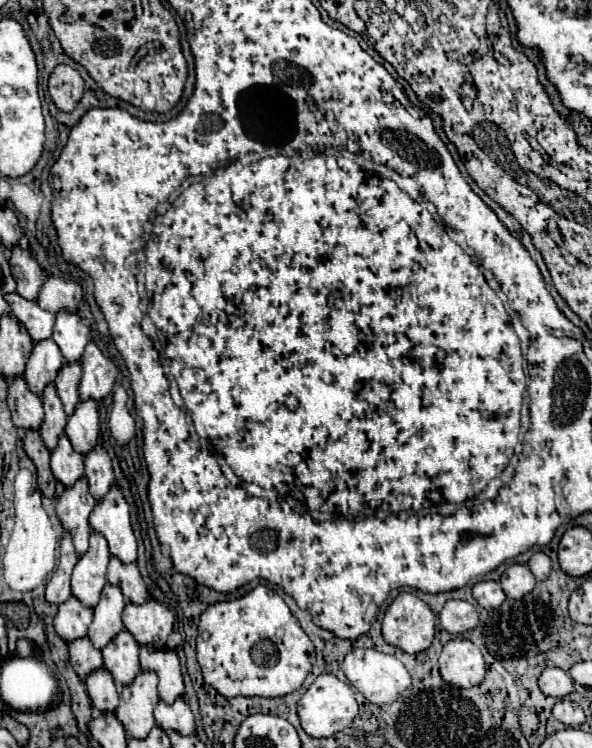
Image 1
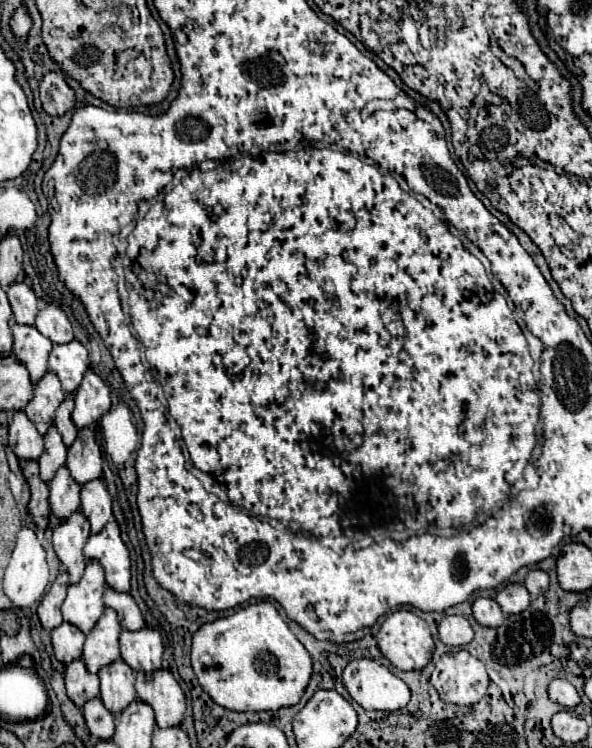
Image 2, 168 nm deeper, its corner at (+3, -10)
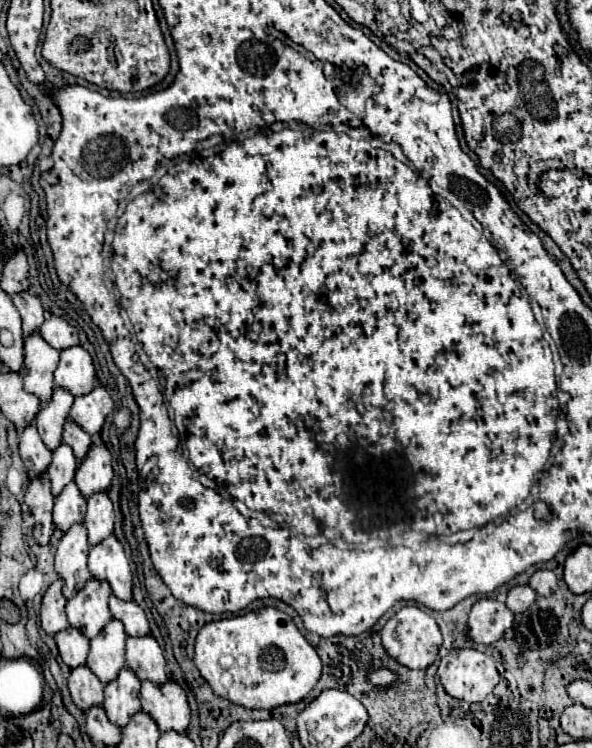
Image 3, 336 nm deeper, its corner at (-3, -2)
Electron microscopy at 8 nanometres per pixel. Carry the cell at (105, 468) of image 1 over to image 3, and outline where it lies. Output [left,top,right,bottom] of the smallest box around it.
[83,492,113,546]

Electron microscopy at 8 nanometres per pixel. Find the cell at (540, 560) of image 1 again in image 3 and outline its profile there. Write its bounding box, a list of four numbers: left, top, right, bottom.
[529,570,557,596]

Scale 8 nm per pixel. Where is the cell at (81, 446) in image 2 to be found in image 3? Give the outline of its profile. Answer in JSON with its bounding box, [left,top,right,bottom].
[75,444,113,498]

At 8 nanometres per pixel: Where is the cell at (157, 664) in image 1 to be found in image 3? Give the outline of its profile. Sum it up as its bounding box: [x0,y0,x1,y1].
[141,684,189,732]

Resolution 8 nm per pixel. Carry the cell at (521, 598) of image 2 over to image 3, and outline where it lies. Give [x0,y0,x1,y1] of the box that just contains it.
[507,586,537,614]

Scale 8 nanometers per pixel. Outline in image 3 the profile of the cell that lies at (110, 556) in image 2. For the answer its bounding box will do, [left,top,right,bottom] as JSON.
[89,534,131,600]

